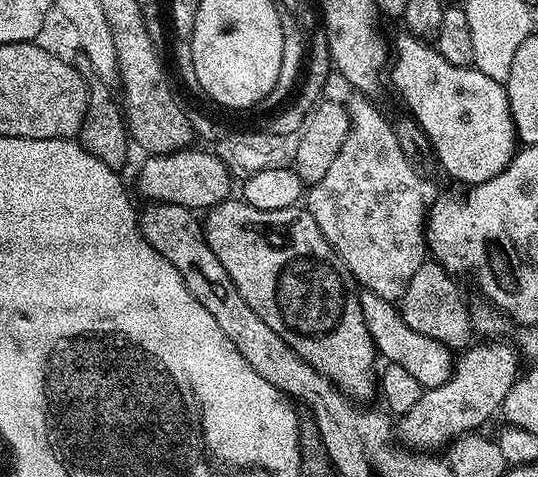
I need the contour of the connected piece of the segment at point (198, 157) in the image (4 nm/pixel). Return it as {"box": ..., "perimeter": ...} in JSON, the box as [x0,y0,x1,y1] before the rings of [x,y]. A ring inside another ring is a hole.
{"box":[136,148,234,212],"perimeter":[[[185,148],[169,154],[153,154],[145,157],[136,174],[136,186],[148,202],[182,204],[193,212],[207,212],[219,202],[233,197],[234,177],[226,164],[211,149]]]}

